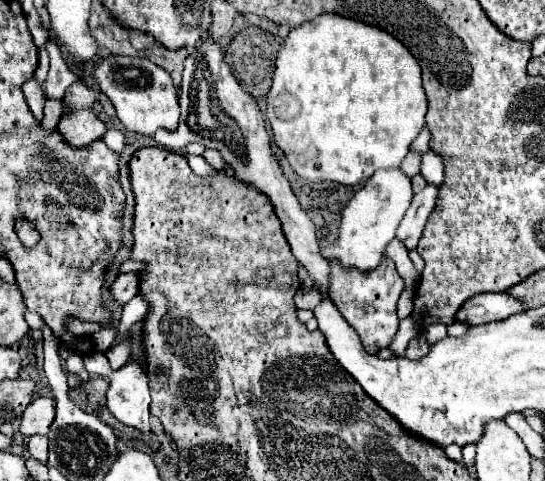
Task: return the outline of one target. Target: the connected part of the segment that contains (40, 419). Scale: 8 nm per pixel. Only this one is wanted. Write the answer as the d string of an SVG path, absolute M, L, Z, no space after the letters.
M38 396L24 410L20 420L20 434L48 434L48 428L56 416L56 400L50 396Z

